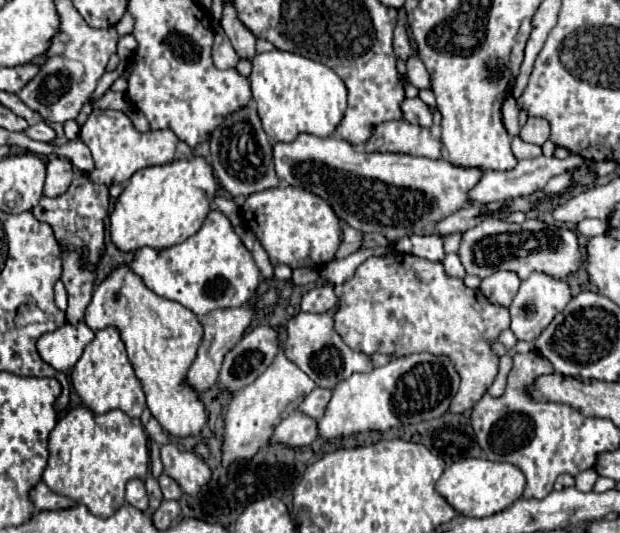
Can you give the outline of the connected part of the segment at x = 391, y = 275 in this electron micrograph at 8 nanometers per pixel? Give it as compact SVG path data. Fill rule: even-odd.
M388 254L388 256L372 256L356 268L356 274L344 284L334 286L334 292L340 300L340 310L336 312L336 332L342 340L360 352L374 354L394 354L406 356L408 352L432 352L444 354L460 372L460 390L450 404L450 412L466 412L470 410L492 386L498 374L498 356L492 354L490 344L498 338L498 334L510 326L510 314L506 308L490 304L480 290L470 290L458 278L448 278L440 262L430 262L410 254Z

